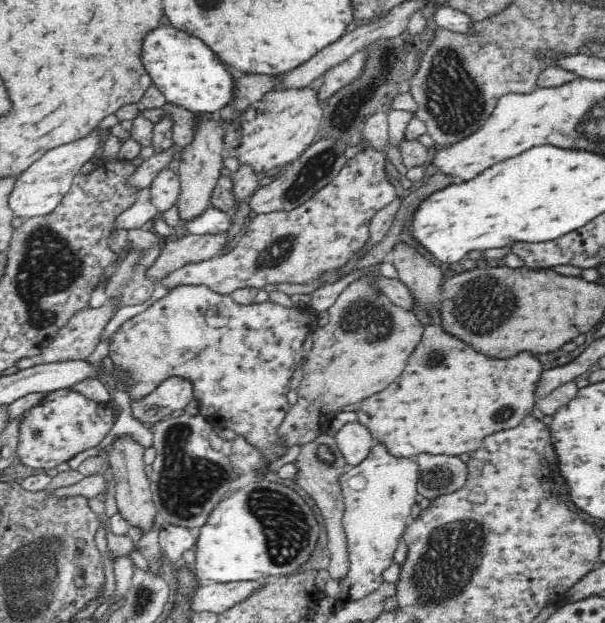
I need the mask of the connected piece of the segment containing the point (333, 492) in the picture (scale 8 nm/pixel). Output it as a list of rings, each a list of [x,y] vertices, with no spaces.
[[[327,434],[318,436],[313,442],[304,444],[293,463],[297,471],[292,478],[292,482],[305,490],[315,500],[317,508],[321,511],[321,517],[325,521],[325,530],[329,540],[329,555],[331,557],[327,569],[331,579],[341,584],[347,578],[350,562],[349,544],[343,527],[345,503],[340,485],[340,476],[349,468],[349,464],[339,450],[337,441]]]

